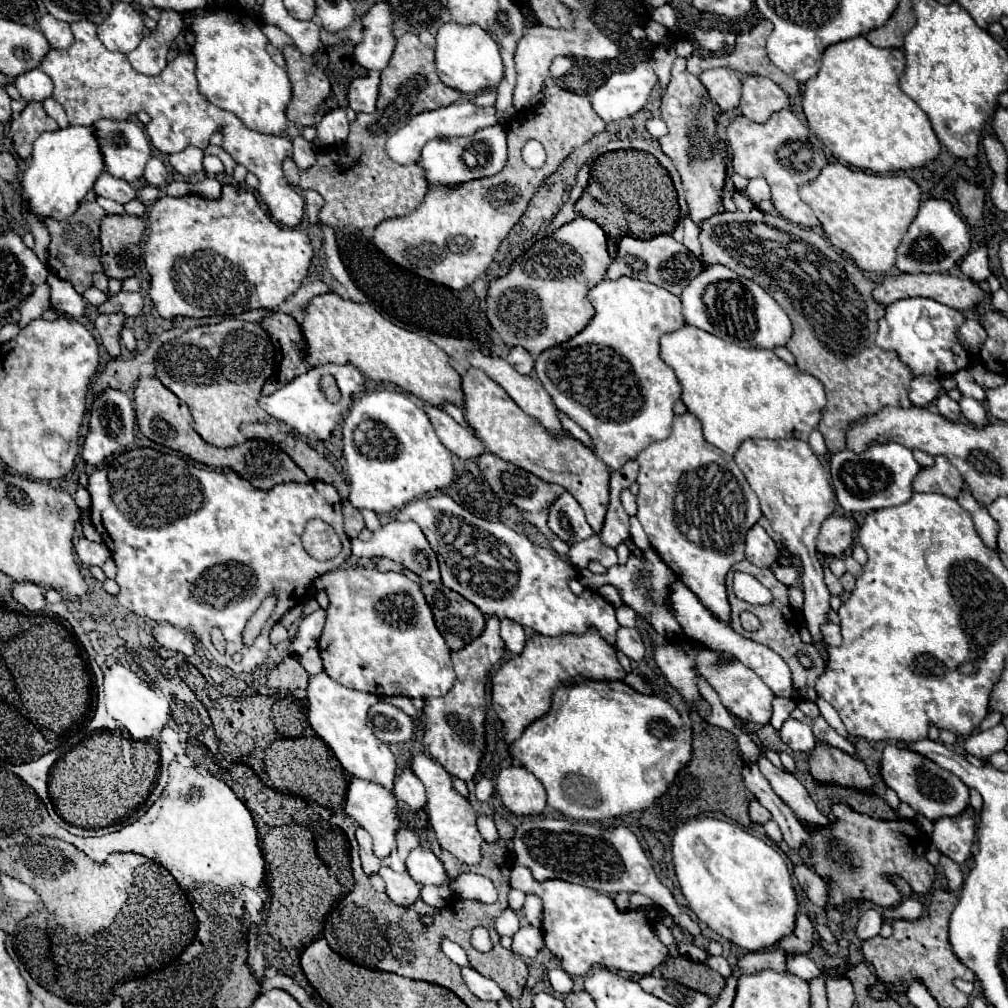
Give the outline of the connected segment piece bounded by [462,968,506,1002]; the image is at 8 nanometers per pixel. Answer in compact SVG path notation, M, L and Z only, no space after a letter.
M462 968L462 976L464 976L464 982L468 984L468 988L482 1000L502 1000L506 998L506 992L500 990L490 978L484 978L480 976L474 968Z

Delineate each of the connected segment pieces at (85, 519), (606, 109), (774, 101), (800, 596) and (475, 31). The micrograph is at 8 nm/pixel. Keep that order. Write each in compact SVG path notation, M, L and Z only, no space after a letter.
M84 508L82 510L82 520L80 520L80 526L82 526L82 534L88 538L88 540L96 540L96 542L102 542L100 534L94 530L92 522L90 522L90 510Z
M641 62L635 70L611 75L604 86L594 92L592 106L606 122L634 116L646 106L648 96L656 84L658 76L654 74L650 63Z
M746 76L742 82L742 114L758 124L764 124L774 112L790 108L788 94L770 78Z
M790 586L788 588L788 602L794 610L802 610L802 604L804 604L804 590L798 588L798 586Z
M446 22L438 28L436 34L436 70L440 80L464 94L478 94L482 90L494 90L502 76L504 76L504 64L498 52L496 42L490 38L486 30L482 30L478 24L458 24L458 22Z

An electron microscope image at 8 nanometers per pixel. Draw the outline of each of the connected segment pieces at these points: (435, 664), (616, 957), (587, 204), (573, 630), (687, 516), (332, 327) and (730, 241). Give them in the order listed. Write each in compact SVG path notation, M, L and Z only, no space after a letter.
M340 568L320 576L314 584L315 593L317 587L323 587L330 598L326 626L318 648L326 674L330 674L338 684L374 696L406 698L444 696L454 686L456 674L450 662L450 648L438 632L434 616L430 614L426 598L416 582L398 572L378 572L376 568Z
M512 866L510 886L542 898L544 942L550 952L560 958L562 968L572 976L584 976L594 966L624 970L630 974L650 974L668 956L668 948L652 932L652 924L658 916L656 910L620 912L614 900L606 894L562 880L536 882L524 866Z
M616 150L616 152L602 154L594 162L590 172L590 184L574 208L578 216L594 220L606 232L608 238L632 236L640 240L650 240L658 234L672 234L676 228L676 222L680 220L680 206L676 200L676 190L670 174L652 154L638 152L638 150Z
M438 494L432 498L420 498L420 500L406 504L402 510L398 510L396 520L412 520L422 528L432 550L436 552L440 574L442 574L442 584L458 592L460 596L464 596L468 602L476 604L482 610L482 614L486 614L486 618L488 616L498 616L500 620L510 618L546 636L582 634L590 626L596 626L602 638L616 648L614 638L620 628L616 622L616 610L610 604L606 604L598 592L584 590L580 596L574 596L570 592L568 582L578 578L578 570L570 566L564 558L560 558L554 550L534 546L526 536L514 532L512 528L500 522L488 522L488 520L482 520L470 514L446 494Z
M690 412L676 416L670 436L642 450L636 462L640 466L638 470L640 492L638 492L636 518L640 520L652 548L666 562L666 566L676 574L676 578L682 580L686 586L690 586L690 590L694 590L698 598L702 598L702 604L708 610L714 610L718 618L726 618L728 622L730 604L726 598L726 574L736 562L744 560L746 534L762 518L758 496L746 482L734 458L732 456L728 458L722 450L718 450L716 446L704 440L700 420Z
M334 292L316 296L306 308L302 332L306 334L308 342L306 360L310 362L310 366L352 364L364 376L376 382L396 384L404 392L418 396L430 406L442 408L446 402L456 406L464 404L462 378L450 366L448 354L426 336L388 322L372 306L350 302Z
M752 208L750 214L722 212L702 222L700 244L708 266L722 264L758 282L788 314L794 334L786 348L796 356L796 366L814 374L826 388L828 404L818 430L832 454L846 450L846 428L852 422L878 414L884 406L910 408L910 368L874 344L876 324L884 314L872 298L876 284L822 234Z

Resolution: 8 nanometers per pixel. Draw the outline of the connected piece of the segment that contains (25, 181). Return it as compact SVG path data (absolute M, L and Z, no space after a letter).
M68 126L64 130L40 134L34 142L32 164L20 176L20 202L38 218L64 220L74 214L80 200L92 190L102 172L104 162L92 126Z

